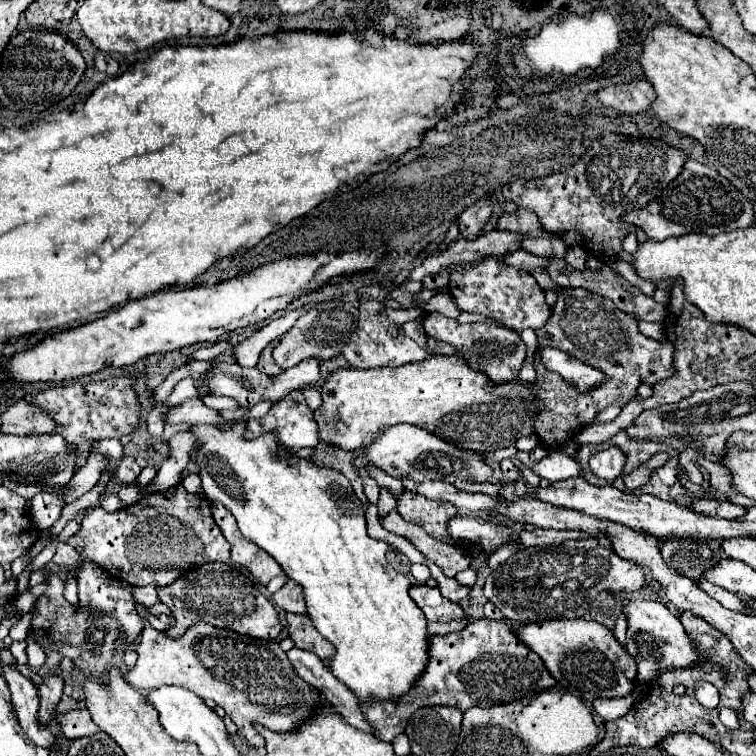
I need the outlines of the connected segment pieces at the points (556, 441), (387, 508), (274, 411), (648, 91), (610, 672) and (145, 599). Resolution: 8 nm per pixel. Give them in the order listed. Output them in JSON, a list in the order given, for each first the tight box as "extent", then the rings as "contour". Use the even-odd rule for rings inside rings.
[{"extent":[532,288,676,450],"contour":[[[564,288],[558,294],[558,302],[552,308],[548,324],[536,330],[536,336],[538,336],[538,348],[550,346],[564,350],[570,356],[586,362],[588,366],[594,366],[596,370],[604,372],[606,376],[602,386],[596,386],[588,392],[580,392],[568,380],[546,370],[540,358],[536,356],[534,386],[538,390],[538,400],[544,404],[544,408],[532,420],[538,440],[552,450],[570,442],[578,434],[578,430],[590,424],[596,418],[596,414],[602,412],[606,406],[610,404],[624,406],[628,400],[632,400],[640,384],[654,386],[656,382],[674,376],[676,348],[670,340],[658,342],[642,336],[638,330],[638,320],[618,310],[612,304],[612,300],[596,296],[584,288],[568,288],[568,290]]]},{"extent":[376,490,396,518],"contour":[[[382,490],[376,506],[378,506],[378,518],[380,518],[380,516],[386,516],[388,512],[392,512],[396,508],[396,500],[388,490]]]},{"extent":[248,392,318,448],"contour":[[[292,392],[268,410],[264,418],[248,418],[248,438],[258,438],[266,432],[278,436],[278,444],[286,448],[314,448],[318,444],[318,424],[302,398],[302,392]]]},{"extent":[596,80,656,114],"contour":[[[634,80],[624,86],[602,88],[596,96],[604,106],[626,114],[640,114],[650,110],[652,100],[656,100],[654,94],[656,92],[652,92],[652,84],[648,84],[646,80]]]},{"extent":[516,620,636,702],"contour":[[[548,620],[524,624],[516,630],[520,640],[544,660],[556,682],[584,702],[596,698],[622,698],[636,688],[636,662],[614,638],[612,630],[592,620]]]},{"extent":[132,586,158,606],"contour":[[[142,586],[142,588],[132,588],[132,596],[138,604],[146,604],[146,606],[154,606],[158,600],[156,588],[154,586]]]}]

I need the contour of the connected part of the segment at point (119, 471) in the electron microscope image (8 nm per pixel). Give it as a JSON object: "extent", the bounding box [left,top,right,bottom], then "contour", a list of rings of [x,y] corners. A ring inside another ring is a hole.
{"extent":[114,456,142,484],"contour":[[[124,456],[122,462],[120,462],[120,466],[116,468],[114,476],[120,482],[124,482],[124,484],[132,484],[132,482],[136,482],[136,478],[138,478],[140,472],[142,472],[142,468],[136,464],[136,460],[132,456]]]}

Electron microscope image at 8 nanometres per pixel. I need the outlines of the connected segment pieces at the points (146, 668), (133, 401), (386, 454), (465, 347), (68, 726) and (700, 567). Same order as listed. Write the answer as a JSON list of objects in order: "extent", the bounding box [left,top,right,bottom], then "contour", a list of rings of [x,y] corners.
[{"extent":[126,622,326,748],"contour":[[[206,622],[194,624],[182,638],[170,638],[146,624],[136,652],[136,666],[126,672],[128,684],[142,692],[174,684],[184,686],[202,700],[210,698],[232,718],[240,736],[256,748],[264,746],[264,738],[256,734],[254,724],[272,732],[294,732],[300,724],[314,718],[318,708],[326,704],[318,690],[294,672],[286,652],[276,640],[240,636],[232,630],[214,628]]]},{"extent":[24,376,140,470],"contour":[[[114,376],[106,380],[92,382],[74,382],[66,386],[52,386],[36,394],[26,394],[24,400],[32,406],[40,406],[56,422],[54,434],[62,436],[68,442],[68,448],[76,454],[76,470],[82,468],[92,452],[92,442],[106,438],[120,438],[138,428],[140,402],[134,390],[134,380],[126,376]]]},{"extent":[354,424,492,482],"contour":[[[396,424],[392,428],[386,428],[372,444],[364,446],[358,454],[354,452],[356,468],[364,468],[374,464],[376,468],[384,470],[388,476],[394,476],[398,480],[410,478],[414,482],[424,480],[444,480],[444,482],[456,482],[474,478],[476,482],[486,482],[492,478],[492,468],[484,464],[484,454],[472,454],[458,450],[444,440],[436,438],[434,434],[428,434],[422,428],[416,428],[412,424]]]},{"extent":[424,312,526,384],"contour":[[[434,312],[434,314],[424,316],[424,328],[426,328],[426,334],[430,338],[452,344],[456,348],[456,356],[466,360],[470,364],[470,368],[474,368],[474,370],[482,372],[484,376],[488,376],[492,380],[492,384],[504,384],[504,382],[512,382],[514,378],[518,378],[520,368],[526,360],[524,340],[520,338],[520,334],[516,330],[510,330],[506,326],[480,324],[480,322],[458,324],[458,320]]]},{"extent":[60,706,98,742],"contour":[[[82,706],[82,708],[76,708],[60,718],[60,732],[66,740],[72,742],[72,740],[96,734],[98,728],[96,728],[96,724],[92,724],[90,712]]]},{"extent":[660,540,712,580],"contour":[[[664,540],[660,554],[668,560],[668,566],[690,580],[702,580],[704,570],[712,564],[712,548],[708,540],[704,544],[692,544],[692,540]]]}]

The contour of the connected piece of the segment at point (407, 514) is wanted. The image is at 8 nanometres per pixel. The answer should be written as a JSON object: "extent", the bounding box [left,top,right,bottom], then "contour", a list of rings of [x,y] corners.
{"extent":[398,490,468,548],"contour":[[[406,490],[398,500],[398,514],[408,522],[420,524],[436,540],[442,540],[446,544],[460,546],[460,548],[468,546],[468,544],[464,544],[466,540],[454,542],[446,532],[446,522],[456,514],[456,508],[450,502],[428,500],[420,494]]]}

